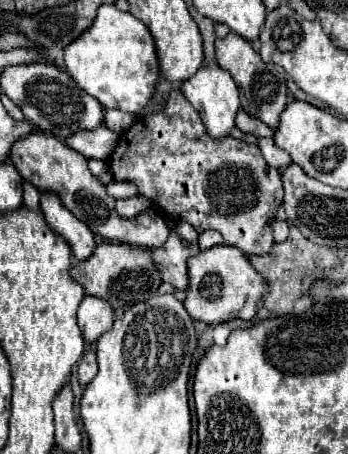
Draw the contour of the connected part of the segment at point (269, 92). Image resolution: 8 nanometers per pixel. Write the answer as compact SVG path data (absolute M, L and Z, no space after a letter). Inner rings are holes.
M230 32L226 38L216 42L216 60L218 60L218 66L228 70L232 78L236 80L238 90L240 90L242 110L246 110L248 114L262 120L266 126L274 130L280 122L280 114L286 108L286 98L288 98L286 72L282 70L282 66L264 64L260 54L252 48L252 44L234 32ZM250 84L252 84L252 96L250 96ZM250 100L252 100L252 110L250 110Z

